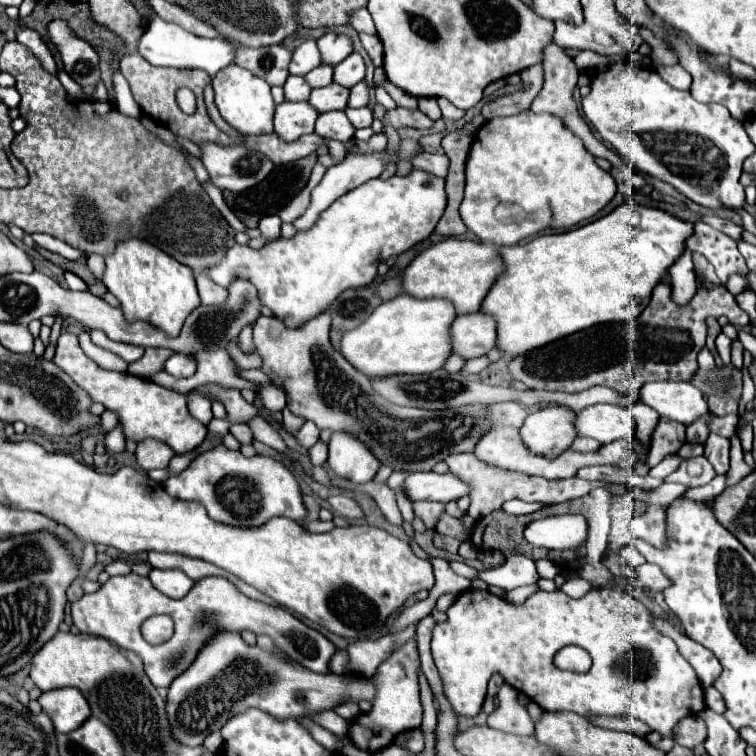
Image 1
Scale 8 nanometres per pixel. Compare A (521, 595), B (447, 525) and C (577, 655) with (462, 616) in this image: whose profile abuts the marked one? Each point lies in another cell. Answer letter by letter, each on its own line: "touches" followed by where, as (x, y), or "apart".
A: touches (523, 601)
B: apart
C: touches (570, 670)

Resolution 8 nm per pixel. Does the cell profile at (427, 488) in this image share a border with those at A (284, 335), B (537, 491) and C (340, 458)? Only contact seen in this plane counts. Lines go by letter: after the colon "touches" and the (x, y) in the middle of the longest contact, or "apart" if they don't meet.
A: touches (421, 471)
B: touches (462, 479)
C: apart

